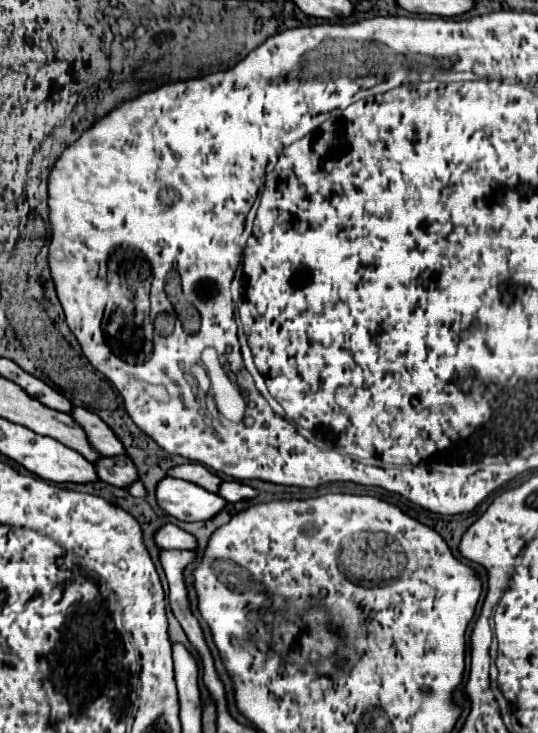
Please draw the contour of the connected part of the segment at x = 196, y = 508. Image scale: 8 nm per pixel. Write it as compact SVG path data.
M164 478L156 488L160 508L182 522L204 522L224 510L226 500L196 484L176 478Z

